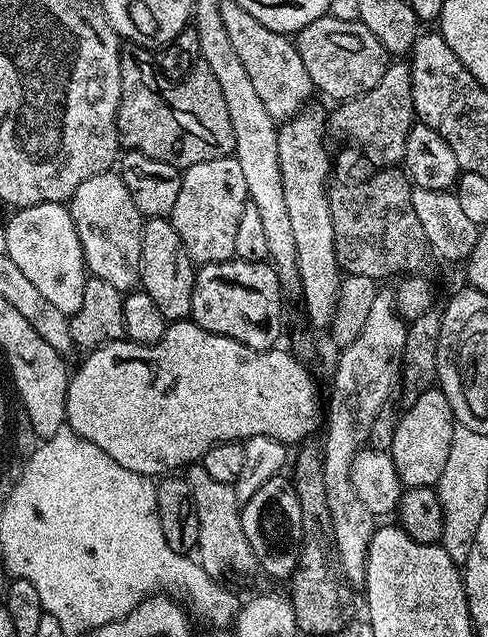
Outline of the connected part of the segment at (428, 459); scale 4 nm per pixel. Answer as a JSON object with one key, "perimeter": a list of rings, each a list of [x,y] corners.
{"perimeter":[[[438,388],[422,391],[414,406],[401,413],[398,428],[394,428],[394,444],[390,453],[394,468],[398,468],[398,476],[405,487],[435,487],[442,476],[442,468],[446,468],[450,440],[454,440],[454,428],[457,425],[446,396]]]}

